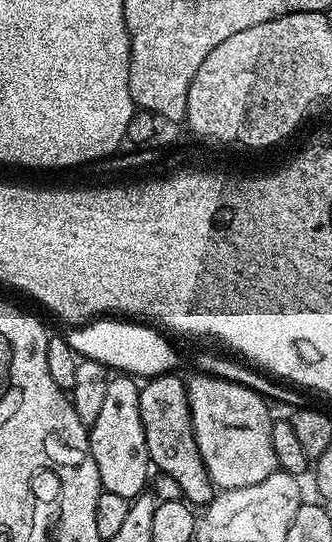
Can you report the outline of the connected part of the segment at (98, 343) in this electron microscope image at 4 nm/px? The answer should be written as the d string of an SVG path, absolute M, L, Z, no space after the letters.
M96 318L71 328L74 329L67 331L65 337L74 352L83 359L98 361L113 371L147 380L173 373L177 369L178 356L173 346L153 325L120 318Z

